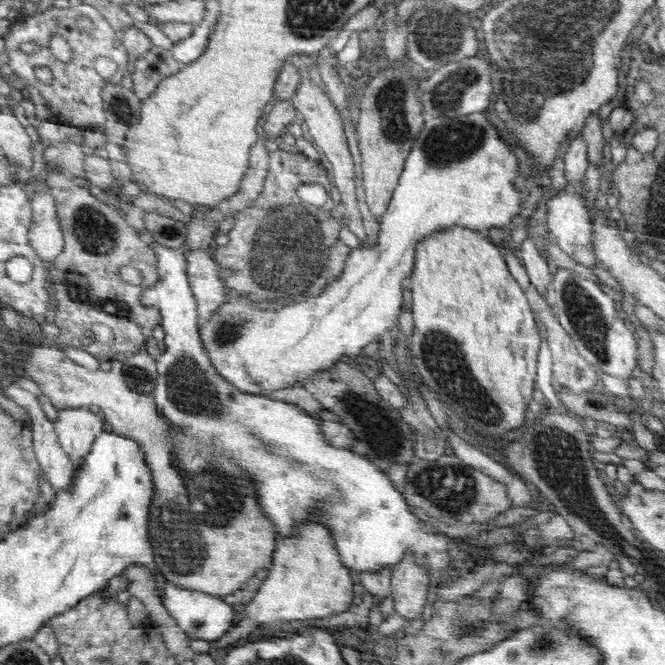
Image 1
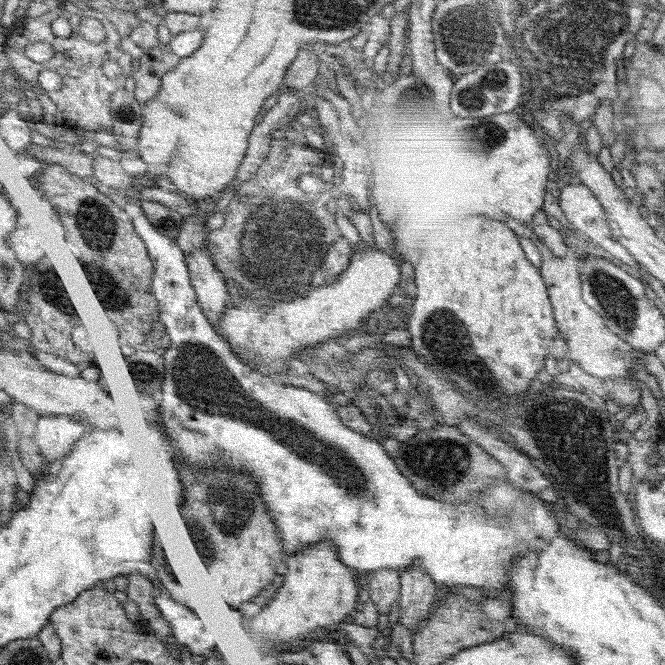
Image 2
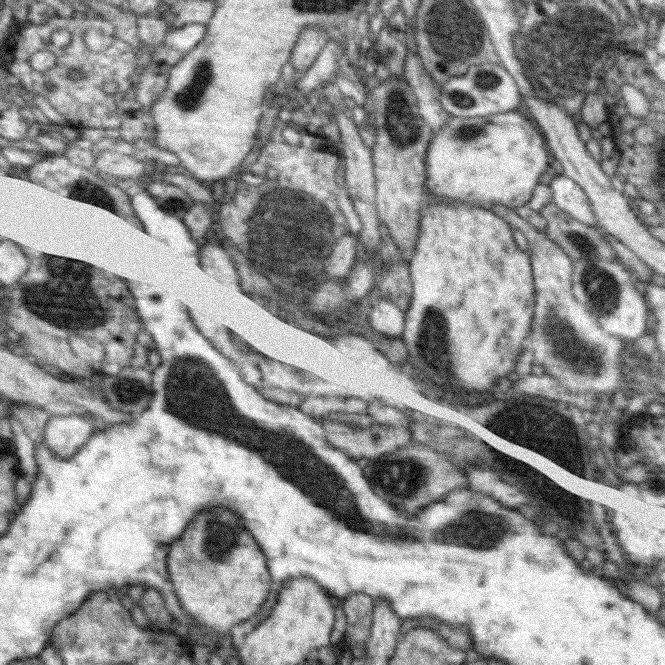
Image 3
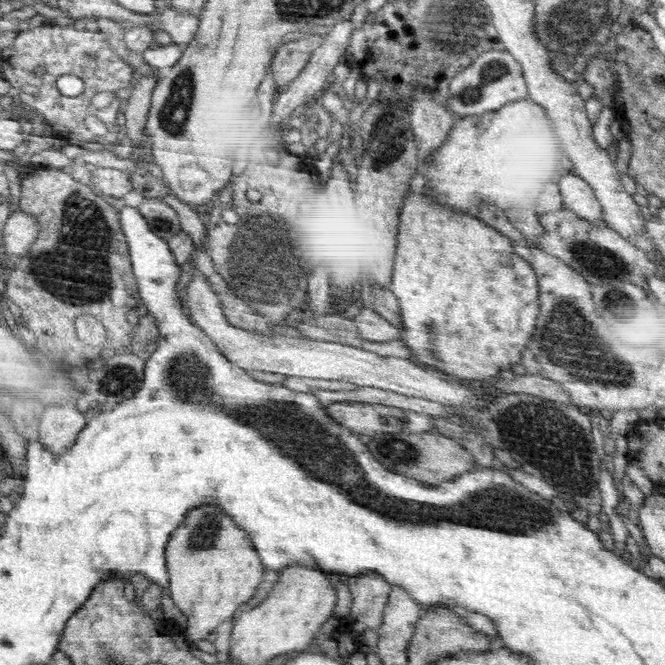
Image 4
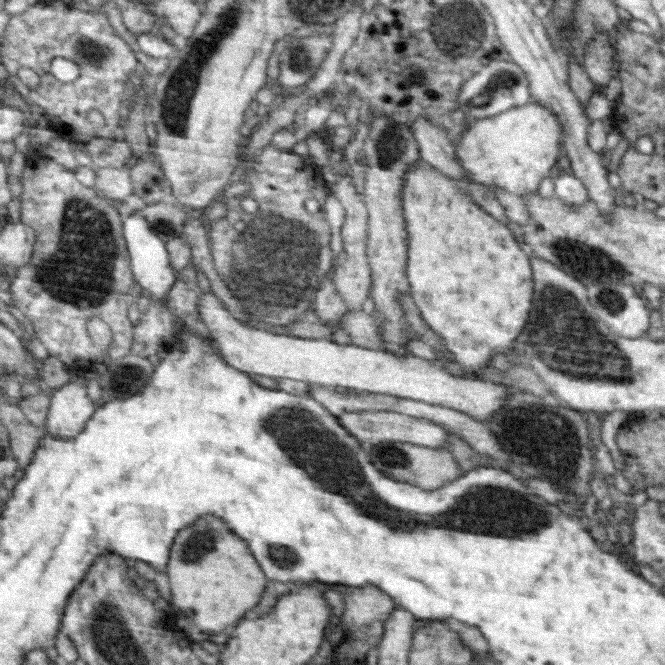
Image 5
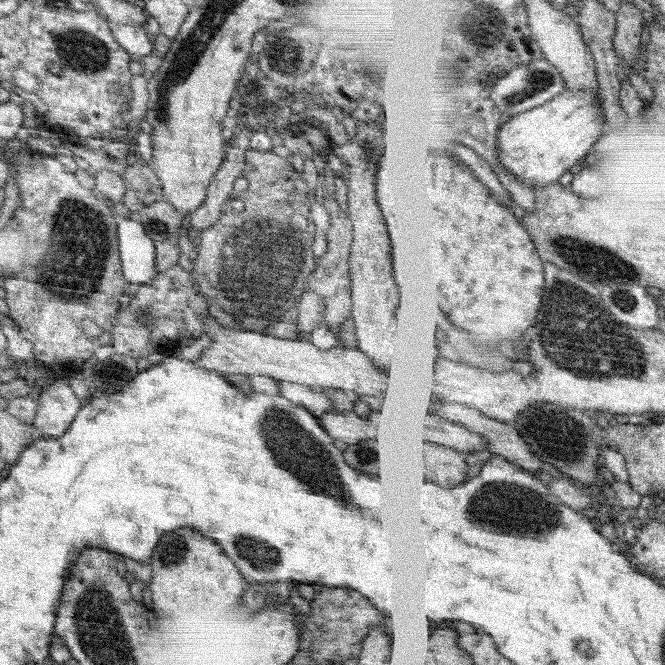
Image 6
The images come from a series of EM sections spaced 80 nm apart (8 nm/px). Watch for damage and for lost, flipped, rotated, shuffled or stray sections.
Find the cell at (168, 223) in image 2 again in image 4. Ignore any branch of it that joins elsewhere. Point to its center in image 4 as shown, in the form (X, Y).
(162, 218)

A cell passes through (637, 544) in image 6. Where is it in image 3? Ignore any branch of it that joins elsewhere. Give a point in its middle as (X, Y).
(646, 536)

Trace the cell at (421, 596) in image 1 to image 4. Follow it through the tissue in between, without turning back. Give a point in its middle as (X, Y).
(398, 629)

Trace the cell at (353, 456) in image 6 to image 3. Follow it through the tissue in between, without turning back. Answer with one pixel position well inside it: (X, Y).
(412, 478)

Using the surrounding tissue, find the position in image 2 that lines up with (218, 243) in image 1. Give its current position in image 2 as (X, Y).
(210, 231)

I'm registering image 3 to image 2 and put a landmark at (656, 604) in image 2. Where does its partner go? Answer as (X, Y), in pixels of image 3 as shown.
(633, 617)

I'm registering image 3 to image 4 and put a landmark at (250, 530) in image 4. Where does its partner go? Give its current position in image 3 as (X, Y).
(258, 550)

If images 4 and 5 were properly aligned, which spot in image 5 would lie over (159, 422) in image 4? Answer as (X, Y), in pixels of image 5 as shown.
(169, 421)

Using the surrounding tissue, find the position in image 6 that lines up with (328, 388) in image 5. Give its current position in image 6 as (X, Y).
(309, 388)

